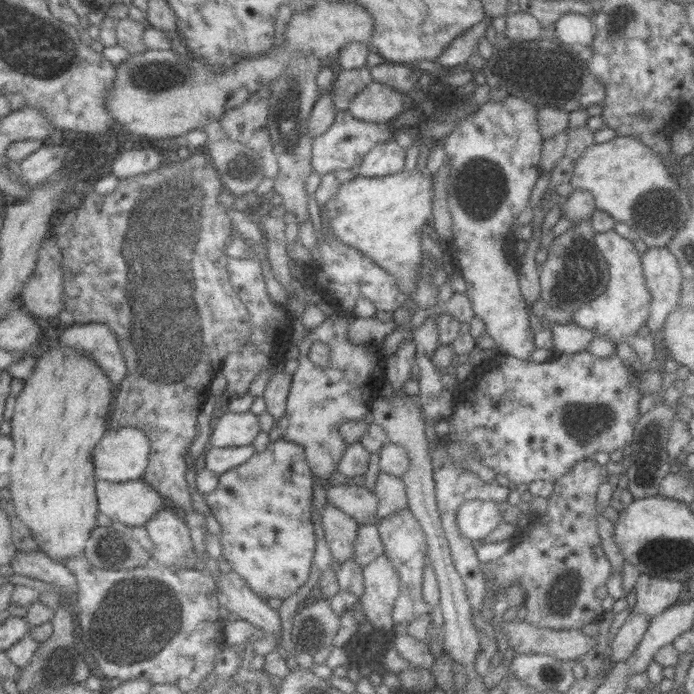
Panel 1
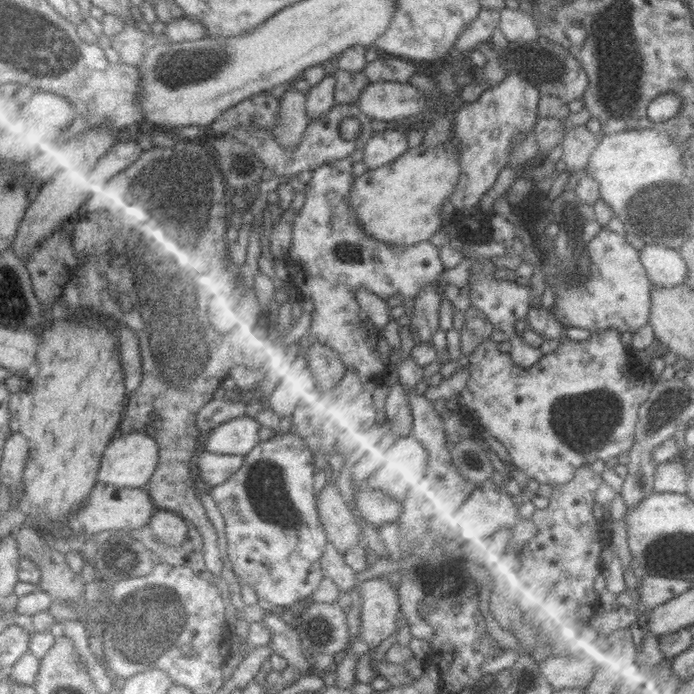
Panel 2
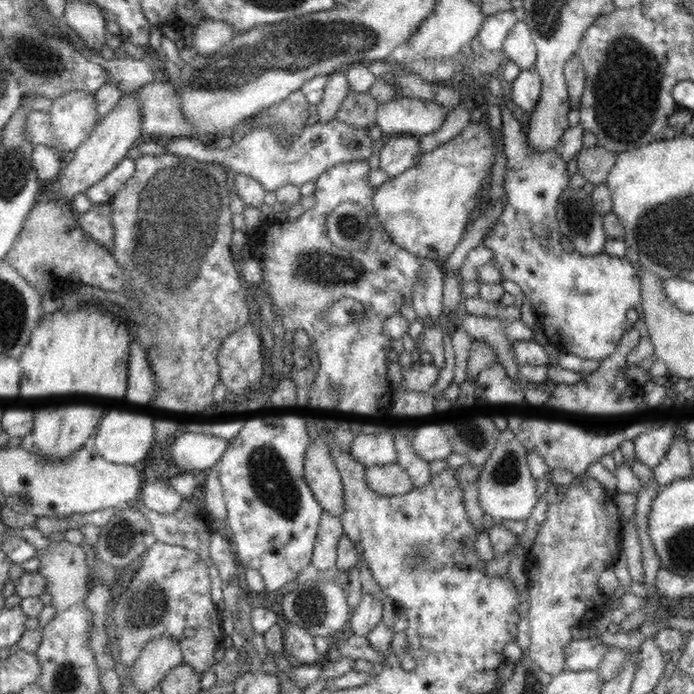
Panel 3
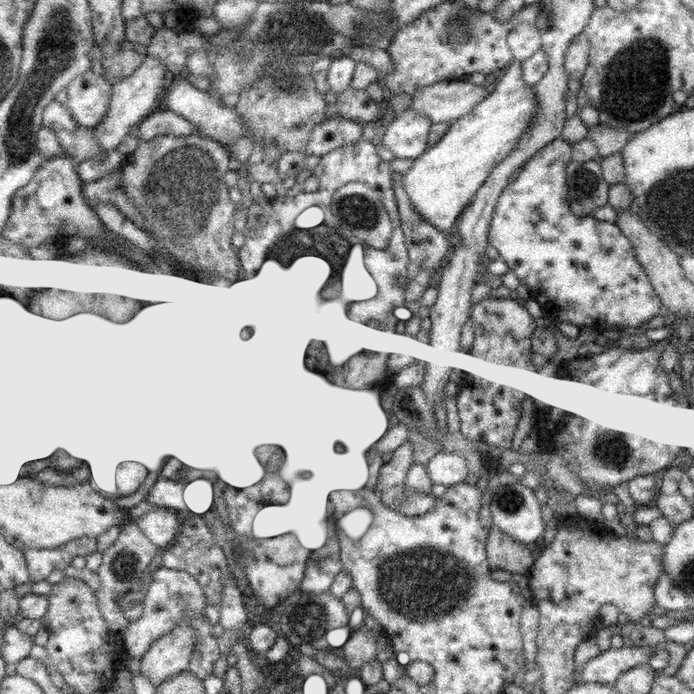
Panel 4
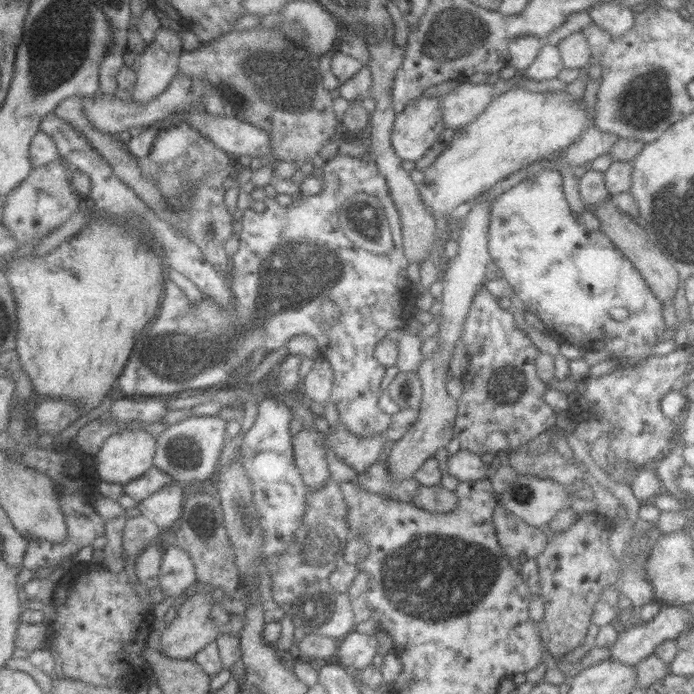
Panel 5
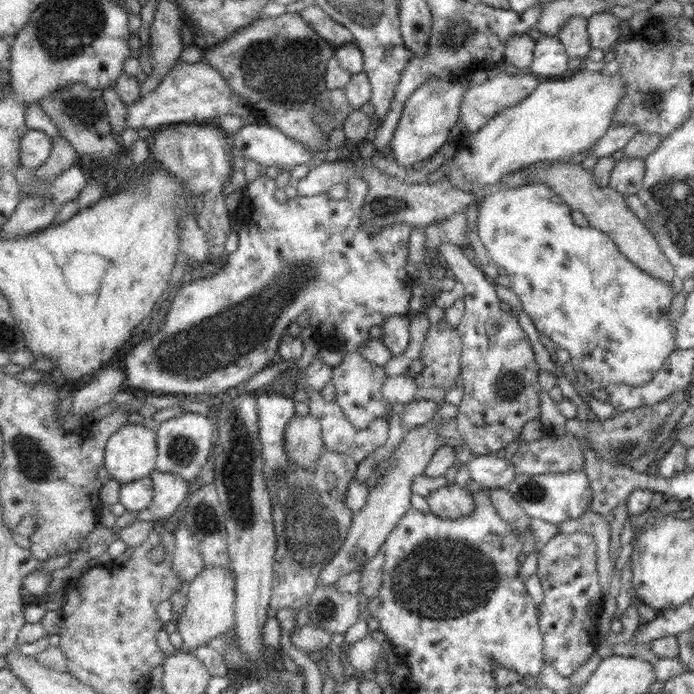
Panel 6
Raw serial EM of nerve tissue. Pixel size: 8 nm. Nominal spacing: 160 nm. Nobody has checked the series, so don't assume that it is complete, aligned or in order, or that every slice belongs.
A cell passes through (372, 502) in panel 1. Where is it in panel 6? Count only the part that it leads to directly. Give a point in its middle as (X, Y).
(451, 502)

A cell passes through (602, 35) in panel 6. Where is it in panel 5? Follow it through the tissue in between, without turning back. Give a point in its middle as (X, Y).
(616, 20)

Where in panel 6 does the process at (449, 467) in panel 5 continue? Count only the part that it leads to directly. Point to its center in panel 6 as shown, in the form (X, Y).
(490, 471)

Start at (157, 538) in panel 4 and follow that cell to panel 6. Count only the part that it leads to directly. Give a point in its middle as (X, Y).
(171, 490)

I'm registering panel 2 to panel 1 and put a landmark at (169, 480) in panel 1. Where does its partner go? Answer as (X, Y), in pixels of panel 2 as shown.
(175, 485)

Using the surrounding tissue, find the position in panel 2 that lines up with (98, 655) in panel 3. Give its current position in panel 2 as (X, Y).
(104, 671)

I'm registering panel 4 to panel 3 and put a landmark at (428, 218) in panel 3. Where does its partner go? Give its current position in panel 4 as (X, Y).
(430, 200)

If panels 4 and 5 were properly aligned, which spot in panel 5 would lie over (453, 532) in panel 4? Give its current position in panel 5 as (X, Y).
(454, 525)

